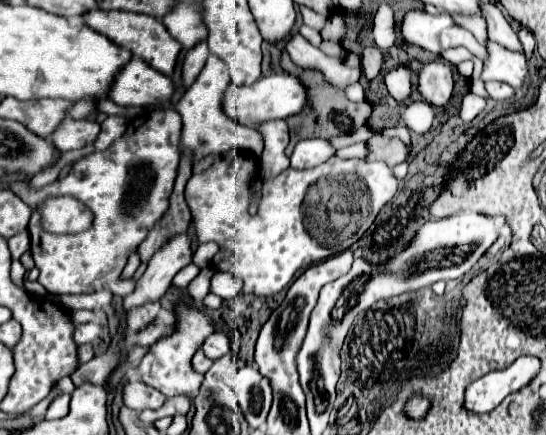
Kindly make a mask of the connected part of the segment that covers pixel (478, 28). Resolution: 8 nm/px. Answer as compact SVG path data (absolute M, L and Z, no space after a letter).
M455 16L453 18L457 24L461 24L463 28L467 28L469 32L473 32L473 36L477 38L477 42L481 46L487 46L487 24L483 18L461 18L461 16Z

